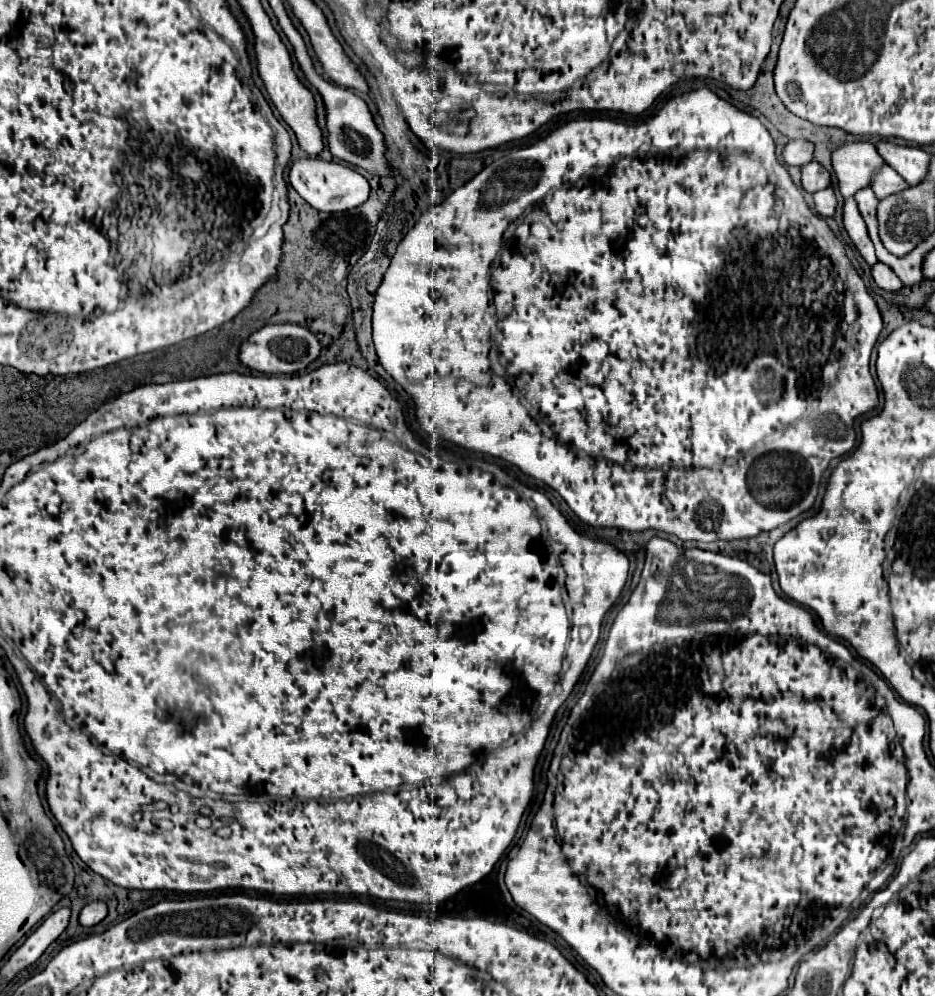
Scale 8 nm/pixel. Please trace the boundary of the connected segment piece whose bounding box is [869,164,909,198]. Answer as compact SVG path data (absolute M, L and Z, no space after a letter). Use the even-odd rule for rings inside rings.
M883 164L871 176L871 184L869 186L873 188L873 192L875 192L877 198L885 198L885 196L889 196L893 192L901 192L901 190L909 188L909 184L905 180L901 180L901 176L893 168L889 168L887 164Z

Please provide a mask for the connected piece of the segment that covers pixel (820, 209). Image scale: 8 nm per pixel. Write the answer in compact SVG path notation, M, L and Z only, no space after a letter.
M825 188L825 190L819 190L813 194L813 208L817 214L833 216L835 206L837 206L837 198L835 198L835 192L831 188Z

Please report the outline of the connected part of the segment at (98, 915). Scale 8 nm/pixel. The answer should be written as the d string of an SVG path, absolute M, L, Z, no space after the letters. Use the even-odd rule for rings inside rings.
M91 902L91 904L87 904L87 906L81 910L81 914L79 914L79 924L81 924L83 928L91 928L91 926L99 924L105 916L107 916L107 906L105 906L105 902Z

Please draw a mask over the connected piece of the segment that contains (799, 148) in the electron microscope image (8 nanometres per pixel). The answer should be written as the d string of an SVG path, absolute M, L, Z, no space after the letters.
M789 140L783 148L783 160L787 166L801 166L813 160L813 144L807 140Z

